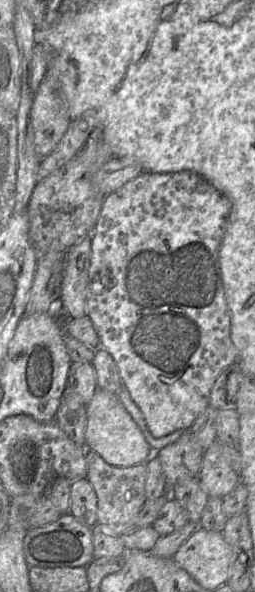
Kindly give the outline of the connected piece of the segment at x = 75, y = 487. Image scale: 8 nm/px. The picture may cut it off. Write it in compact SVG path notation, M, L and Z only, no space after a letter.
M87 479L72 482L69 513L88 527L97 524L97 496Z

